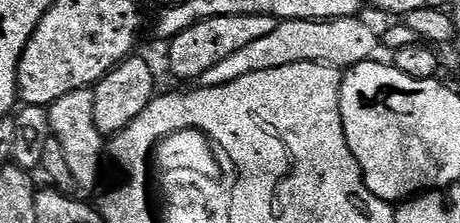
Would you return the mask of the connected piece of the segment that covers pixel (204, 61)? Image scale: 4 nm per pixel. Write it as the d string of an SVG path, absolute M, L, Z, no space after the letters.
M220 16L216 20L204 20L180 32L180 36L169 39L170 70L178 78L201 79L212 64L220 64L224 56L232 56L232 52L240 52L240 48L252 44L252 40L270 35L278 23L279 19L272 16Z

